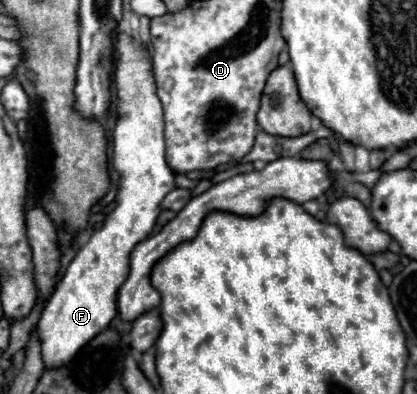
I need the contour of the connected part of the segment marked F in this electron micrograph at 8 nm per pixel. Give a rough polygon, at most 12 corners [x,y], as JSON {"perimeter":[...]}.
{"perimeter":[[118,35],[116,209],[42,311],[46,369],[118,315],[130,251],[176,187],[152,59]]}

